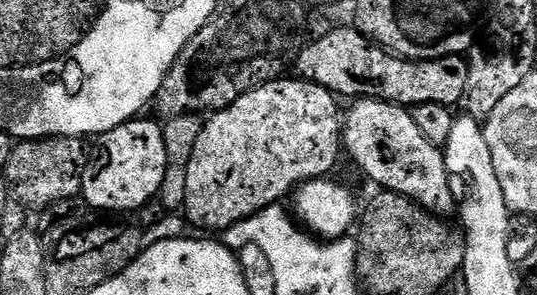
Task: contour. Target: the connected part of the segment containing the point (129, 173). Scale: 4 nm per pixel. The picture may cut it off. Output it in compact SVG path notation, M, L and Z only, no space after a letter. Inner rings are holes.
M131 120L123 126L117 126L101 135L97 139L98 155L89 159L84 180L82 181L81 197L86 199L86 205L91 211L98 210L134 210L153 202L159 197L166 171L166 153L164 152L164 136L162 126L154 122L142 122L143 120Z

